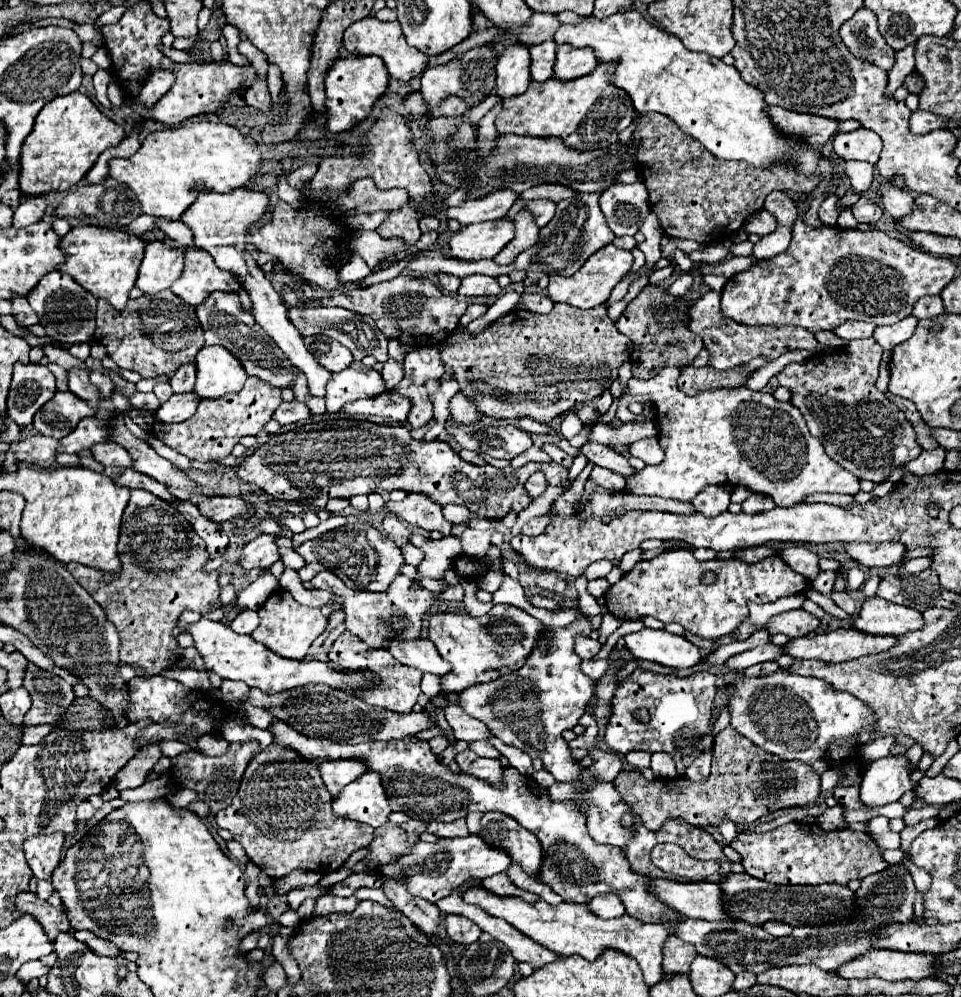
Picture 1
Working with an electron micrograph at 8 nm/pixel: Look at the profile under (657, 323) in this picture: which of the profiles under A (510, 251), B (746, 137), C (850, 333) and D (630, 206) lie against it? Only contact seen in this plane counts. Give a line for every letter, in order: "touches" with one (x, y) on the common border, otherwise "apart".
A: apart
B: apart
C: apart
D: apart

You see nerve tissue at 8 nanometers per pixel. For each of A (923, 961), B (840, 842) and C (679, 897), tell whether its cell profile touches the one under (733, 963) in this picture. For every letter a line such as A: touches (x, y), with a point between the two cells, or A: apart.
A: touches (853, 958)
B: touches (875, 873)
C: touches (704, 919)

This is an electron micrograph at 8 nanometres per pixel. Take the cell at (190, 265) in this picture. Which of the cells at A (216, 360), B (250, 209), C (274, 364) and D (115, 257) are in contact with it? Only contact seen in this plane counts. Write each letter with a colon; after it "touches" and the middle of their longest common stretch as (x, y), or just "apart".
A: apart
B: touches (217, 265)
C: touches (216, 290)
D: apart

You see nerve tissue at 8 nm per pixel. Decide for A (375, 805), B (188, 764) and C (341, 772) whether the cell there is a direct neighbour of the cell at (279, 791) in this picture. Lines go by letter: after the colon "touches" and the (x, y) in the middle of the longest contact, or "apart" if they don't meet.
A: touches (347, 818)
B: touches (235, 794)
C: touches (323, 781)

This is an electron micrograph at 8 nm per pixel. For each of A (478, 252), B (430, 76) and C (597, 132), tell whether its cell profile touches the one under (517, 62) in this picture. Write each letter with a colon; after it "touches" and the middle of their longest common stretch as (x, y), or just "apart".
A: apart
B: touches (495, 75)
C: touches (519, 94)

